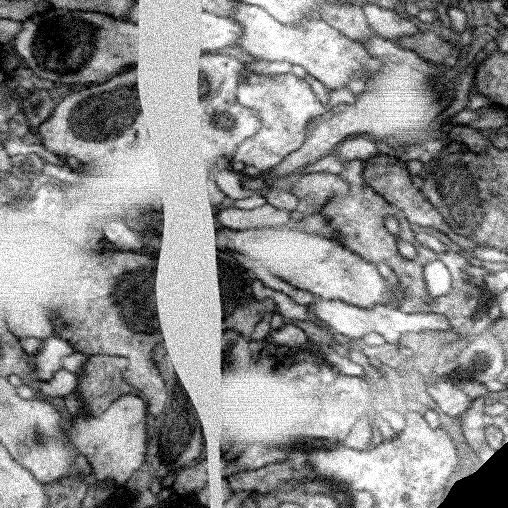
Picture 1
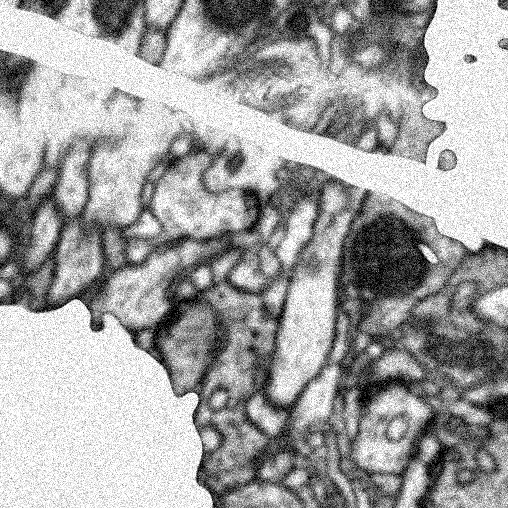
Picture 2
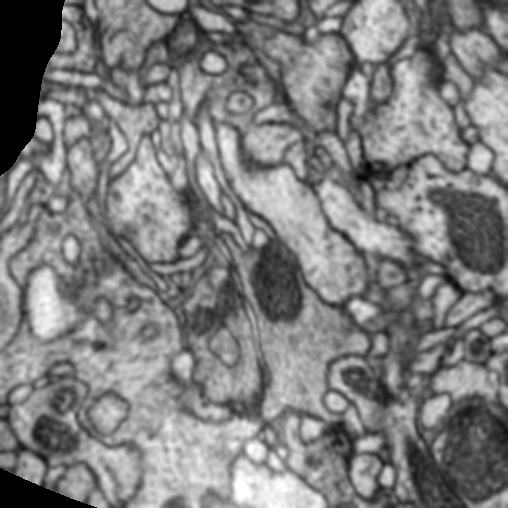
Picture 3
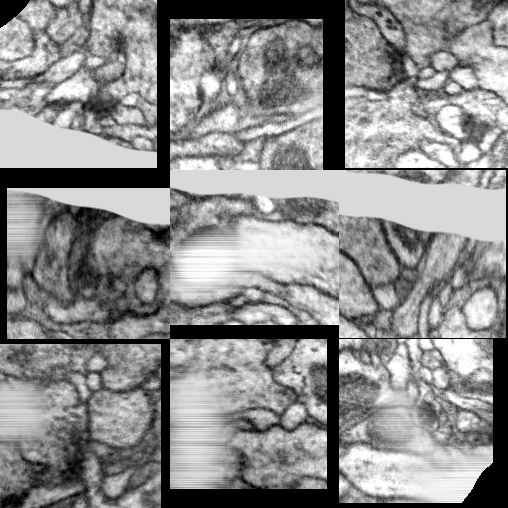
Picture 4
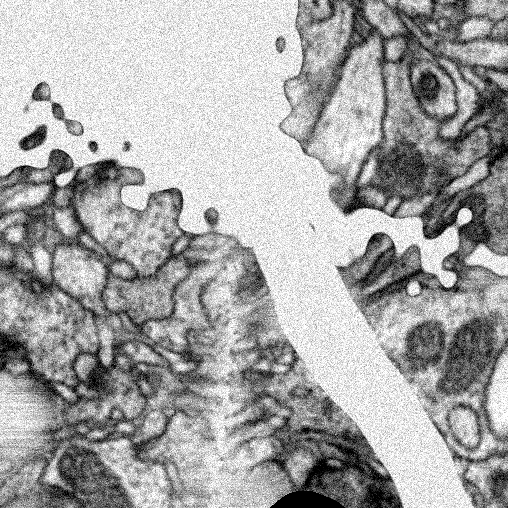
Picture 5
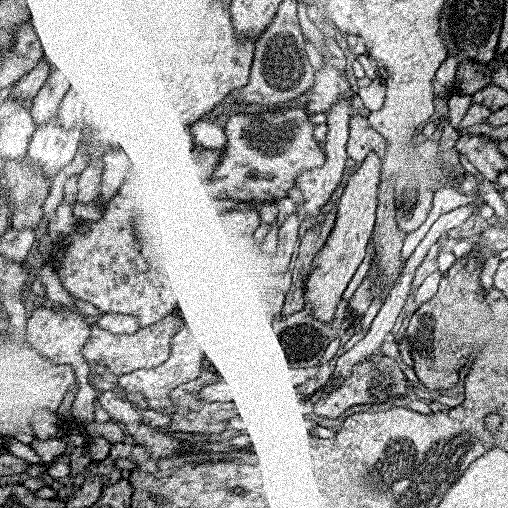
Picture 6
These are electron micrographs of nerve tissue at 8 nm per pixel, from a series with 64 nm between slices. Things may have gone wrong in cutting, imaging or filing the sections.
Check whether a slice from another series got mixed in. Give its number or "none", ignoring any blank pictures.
none

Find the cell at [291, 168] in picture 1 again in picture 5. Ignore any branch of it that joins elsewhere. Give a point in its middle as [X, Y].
[80, 272]

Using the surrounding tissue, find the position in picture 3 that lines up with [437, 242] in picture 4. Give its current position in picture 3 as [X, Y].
[372, 397]

